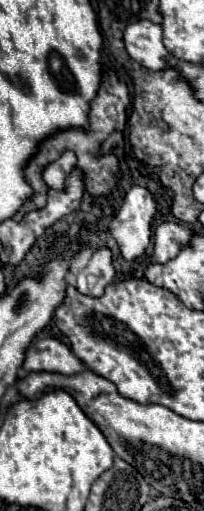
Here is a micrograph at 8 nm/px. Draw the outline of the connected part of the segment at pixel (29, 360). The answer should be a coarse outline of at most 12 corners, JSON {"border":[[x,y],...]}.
{"border":[[57,338],[35,340],[29,372],[79,374],[87,366]]}

